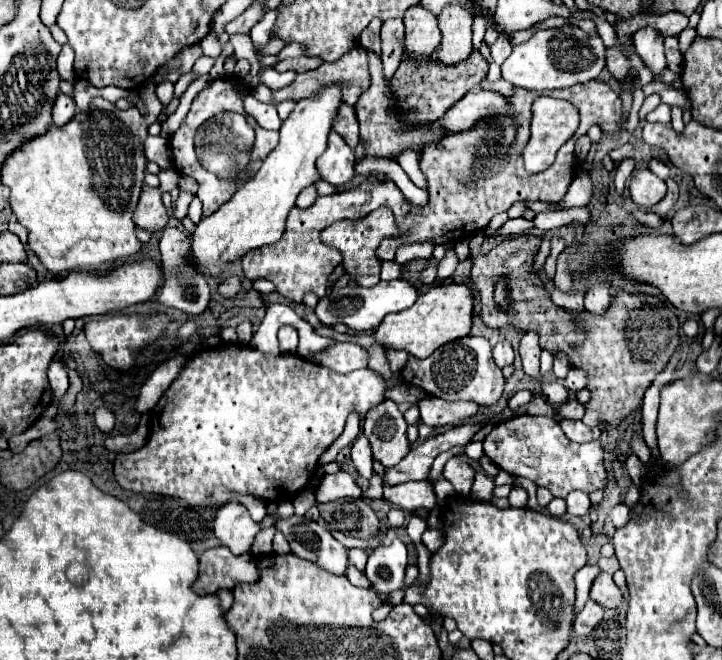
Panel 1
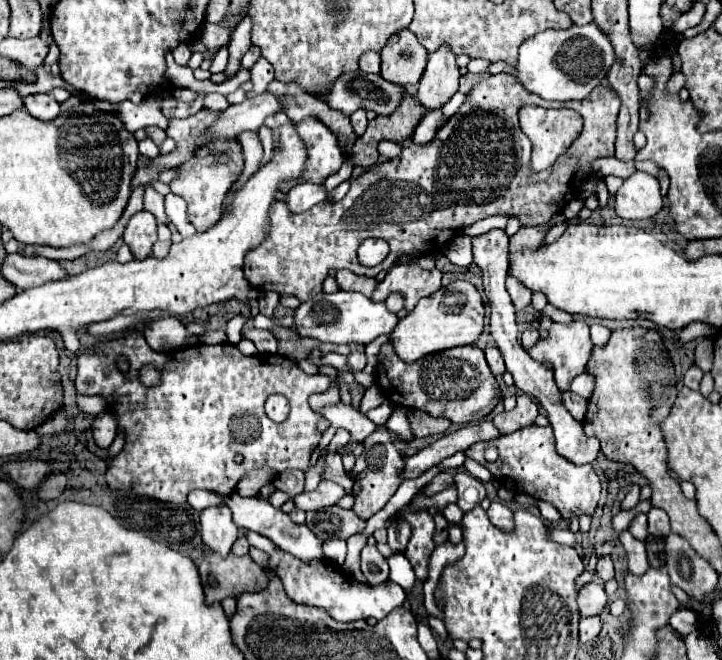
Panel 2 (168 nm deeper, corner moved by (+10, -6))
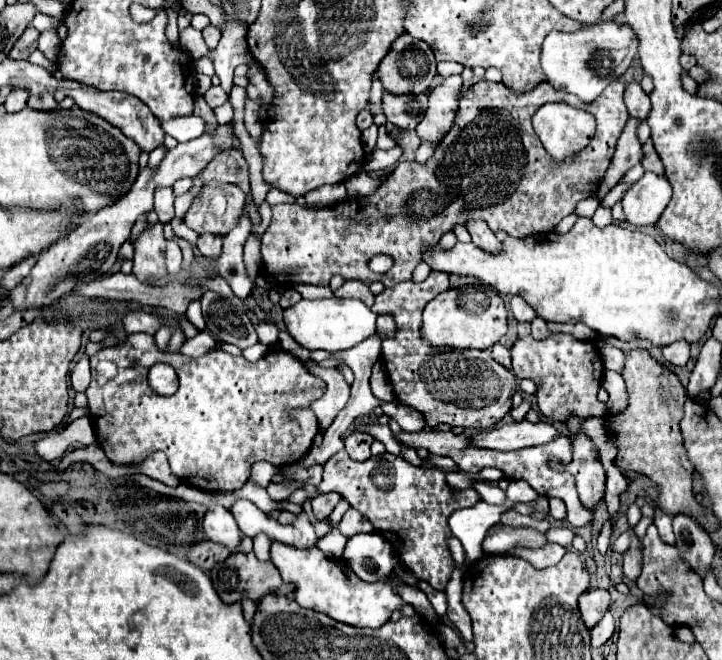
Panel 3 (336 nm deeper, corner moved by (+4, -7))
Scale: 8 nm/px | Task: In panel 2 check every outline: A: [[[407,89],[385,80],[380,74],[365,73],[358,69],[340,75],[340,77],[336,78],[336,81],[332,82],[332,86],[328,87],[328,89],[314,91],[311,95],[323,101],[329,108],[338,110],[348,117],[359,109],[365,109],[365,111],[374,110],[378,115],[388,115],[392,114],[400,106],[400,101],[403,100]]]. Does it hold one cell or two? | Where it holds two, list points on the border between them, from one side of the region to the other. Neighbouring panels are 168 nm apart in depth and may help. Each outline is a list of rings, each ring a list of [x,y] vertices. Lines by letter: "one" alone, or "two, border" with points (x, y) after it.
A: one

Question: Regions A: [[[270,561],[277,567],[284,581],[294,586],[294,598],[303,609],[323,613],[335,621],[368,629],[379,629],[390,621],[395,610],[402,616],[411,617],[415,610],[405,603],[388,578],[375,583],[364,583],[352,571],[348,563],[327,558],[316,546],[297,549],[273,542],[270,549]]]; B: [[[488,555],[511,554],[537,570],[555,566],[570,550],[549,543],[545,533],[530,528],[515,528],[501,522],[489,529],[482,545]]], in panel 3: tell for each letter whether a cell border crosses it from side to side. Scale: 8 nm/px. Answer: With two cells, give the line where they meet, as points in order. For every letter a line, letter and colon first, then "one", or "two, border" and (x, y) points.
A: one
B: two, border (547, 542), (537, 547), (527, 544), (516, 545), (509, 553)

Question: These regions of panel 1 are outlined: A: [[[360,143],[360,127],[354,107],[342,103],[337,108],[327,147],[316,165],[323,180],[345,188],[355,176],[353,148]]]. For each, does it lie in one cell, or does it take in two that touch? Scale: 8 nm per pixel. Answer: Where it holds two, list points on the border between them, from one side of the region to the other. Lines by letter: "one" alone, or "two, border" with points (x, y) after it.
A: two, border (332, 131), (334, 130), (352, 149)

